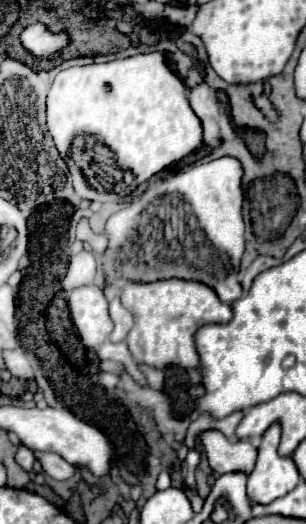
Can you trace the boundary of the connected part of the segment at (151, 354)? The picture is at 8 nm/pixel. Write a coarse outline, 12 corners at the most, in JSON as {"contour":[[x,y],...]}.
{"contour":[[125,281],[137,363],[197,371],[193,333],[233,311],[201,281]]}

